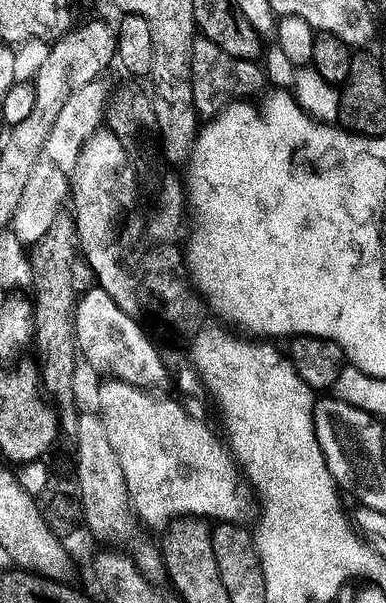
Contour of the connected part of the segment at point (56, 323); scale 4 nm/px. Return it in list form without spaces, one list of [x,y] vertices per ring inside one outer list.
[[[62,213],[54,221],[45,239],[36,244],[29,253],[34,278],[39,283],[39,301],[36,304],[37,349],[41,355],[40,375],[42,388],[53,402],[60,421],[60,428],[74,433],[79,422],[75,375],[77,373],[77,338],[75,336],[76,314],[83,292],[95,281],[94,273],[87,268],[80,247],[80,235],[72,214]]]

